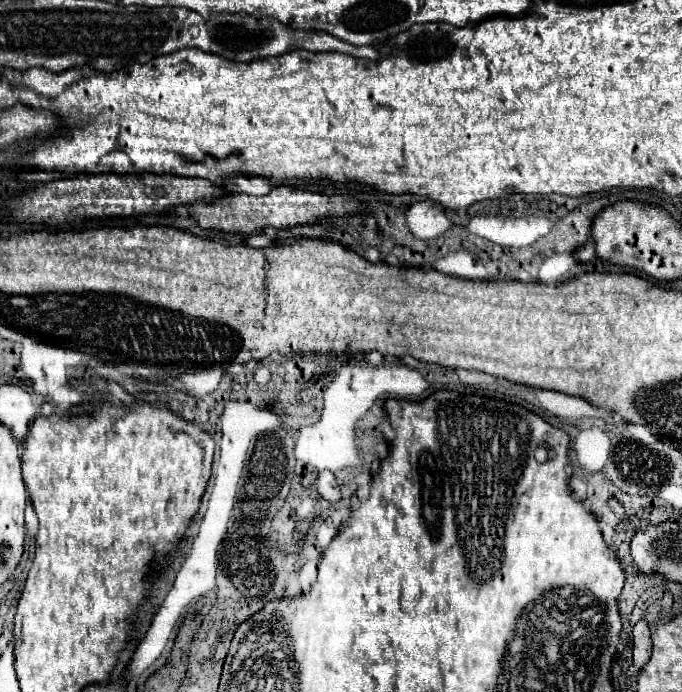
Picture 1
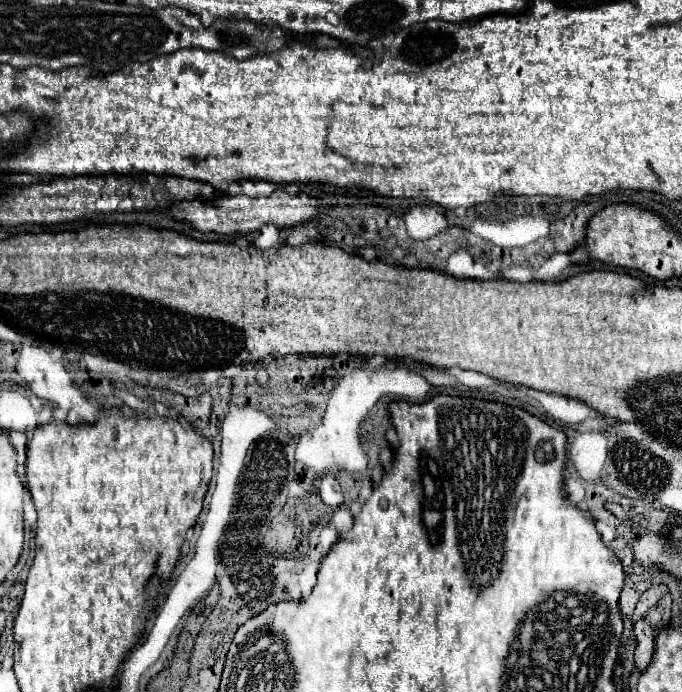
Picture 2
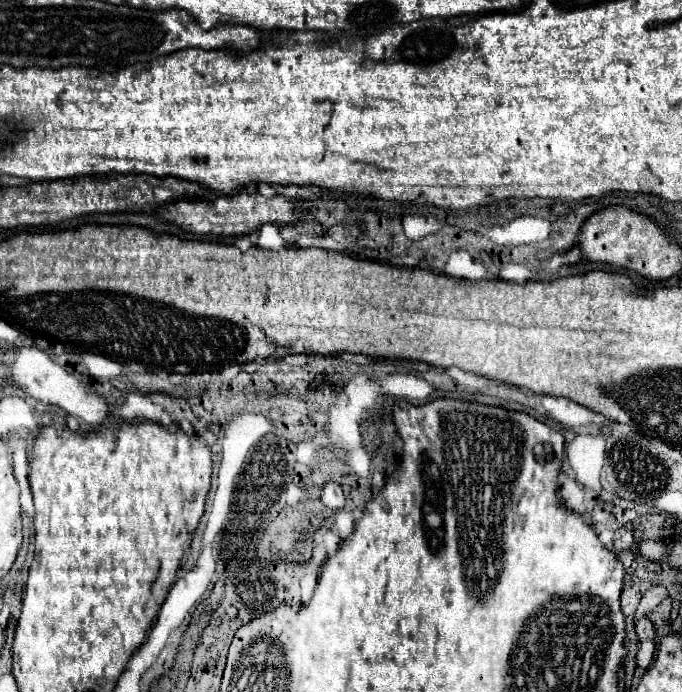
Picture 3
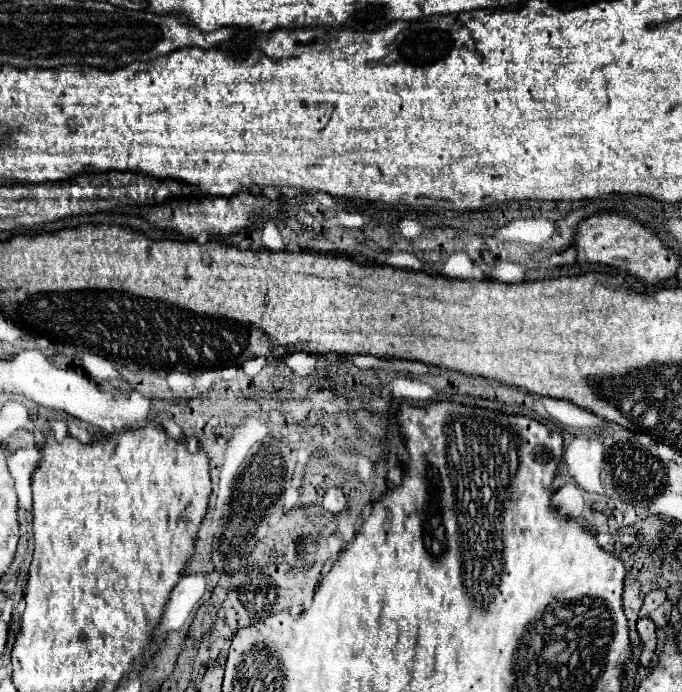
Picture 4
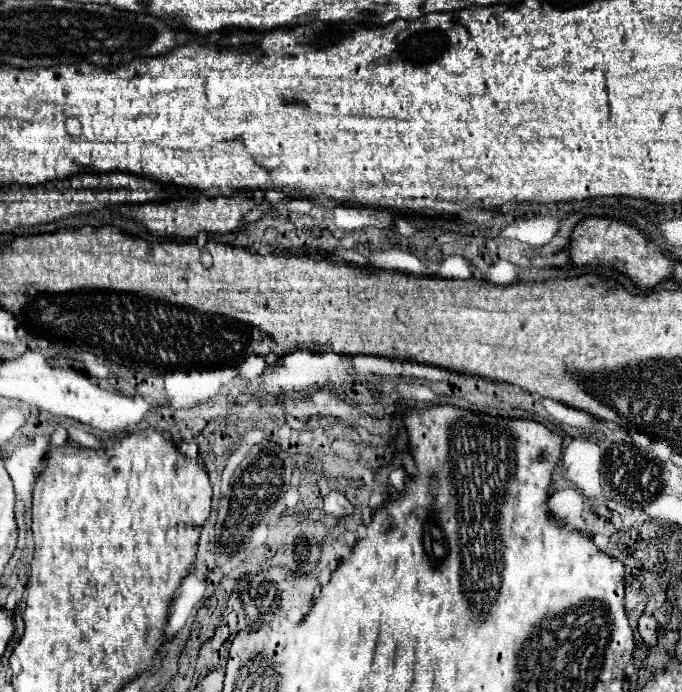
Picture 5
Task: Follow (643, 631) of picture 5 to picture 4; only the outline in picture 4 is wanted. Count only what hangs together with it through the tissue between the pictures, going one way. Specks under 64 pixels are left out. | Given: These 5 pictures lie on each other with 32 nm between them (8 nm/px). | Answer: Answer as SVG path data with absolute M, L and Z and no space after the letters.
M642 616L638 620L636 628L638 628L638 634L640 634L642 642L644 642L644 650L642 650L642 656L640 656L640 664L642 666L648 666L650 664L650 658L652 658L652 654L656 650L656 626L654 626L654 622L648 616Z

